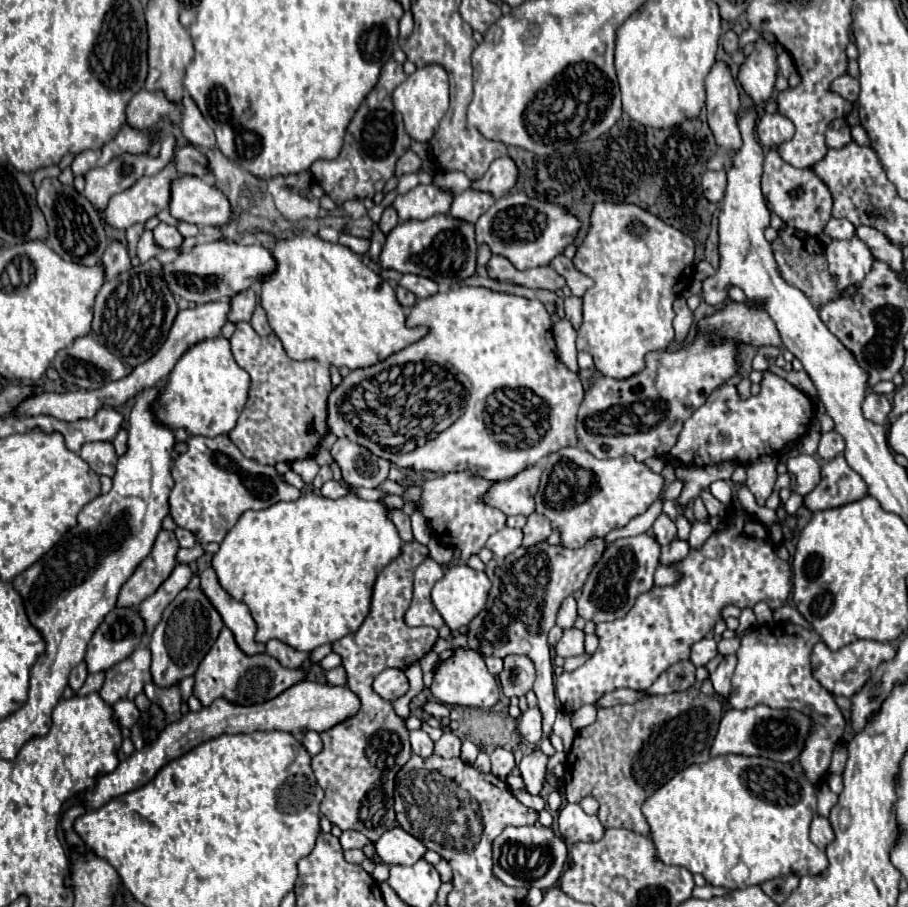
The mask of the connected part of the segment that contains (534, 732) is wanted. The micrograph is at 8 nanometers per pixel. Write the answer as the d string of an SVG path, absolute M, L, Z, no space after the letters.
M538 706L528 708L522 718L520 718L520 726L518 726L520 734L524 740L528 740L530 744L538 744L542 740L542 712Z

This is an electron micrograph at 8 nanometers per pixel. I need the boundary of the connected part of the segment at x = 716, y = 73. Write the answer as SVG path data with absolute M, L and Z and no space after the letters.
M718 60L712 66L710 74L706 76L704 86L706 86L708 124L714 132L718 146L732 152L742 146L742 138L736 126L736 118L740 110L740 96L738 96L736 80L730 74L730 66Z

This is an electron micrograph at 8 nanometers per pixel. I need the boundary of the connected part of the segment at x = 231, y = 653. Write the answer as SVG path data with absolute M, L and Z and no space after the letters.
M222 628L218 640L212 644L210 652L202 658L198 672L194 674L194 696L200 700L202 706L210 706L218 698L226 698L230 704L238 706L252 706L262 704L266 700L276 698L280 692L290 688L292 684L300 682L306 676L304 670L288 670L280 666L268 654L246 656L234 642L234 636L228 628Z

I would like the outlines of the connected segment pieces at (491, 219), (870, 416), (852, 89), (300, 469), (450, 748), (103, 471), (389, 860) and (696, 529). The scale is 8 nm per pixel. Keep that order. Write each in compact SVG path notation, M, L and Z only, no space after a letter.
M522 192L506 194L496 200L476 222L476 244L486 244L492 254L502 256L518 270L548 266L550 260L574 240L580 222L566 214L564 208L550 202L532 200Z
M870 392L866 398L864 398L864 404L862 404L862 412L864 412L864 418L874 422L874 424L880 424L884 426L888 422L888 414L890 414L892 406L888 402L888 398L884 394L874 394Z
M844 74L844 76L838 76L836 80L832 80L832 84L830 84L830 90L832 92L836 92L836 94L840 94L844 100L848 100L848 102L854 102L854 100L858 100L858 80L856 78L852 78L852 76L848 76L848 74Z
M308 460L308 462L292 462L290 466L292 466L294 472L298 472L302 476L302 480L306 484L312 484L312 480L314 480L314 476L318 472L318 464L314 460Z
M446 730L442 734L442 738L438 742L434 742L434 754L442 756L442 758L454 758L460 756L460 738L456 734L452 734L450 730Z
M88 442L82 446L80 450L80 458L84 462L88 462L88 466L100 474L100 476L108 476L112 478L116 472L116 454L114 454L114 446L110 442Z
M400 826L386 830L374 846L378 858L384 864L414 864L426 852L426 846L408 832L404 832Z
M694 520L692 522L692 532L690 532L690 538L688 538L688 542L690 542L690 548L698 548L698 546L702 546L702 542L710 536L714 532L714 528L712 528L712 524L710 524L710 520Z

